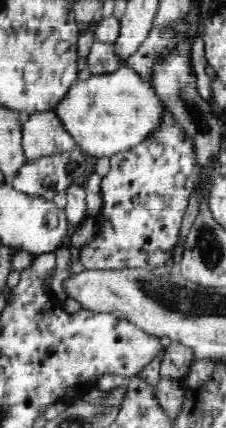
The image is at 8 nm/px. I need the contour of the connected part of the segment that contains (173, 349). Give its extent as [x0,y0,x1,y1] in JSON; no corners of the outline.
[160,341,195,386]

